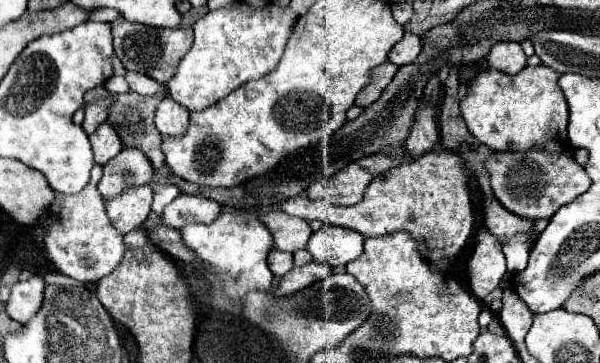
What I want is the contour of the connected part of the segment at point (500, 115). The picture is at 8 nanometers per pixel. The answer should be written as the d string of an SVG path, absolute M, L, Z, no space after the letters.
M547 65L525 67L519 75L507 75L495 69L483 71L469 85L461 101L461 115L469 131L493 151L529 151L541 147L547 153L567 151L567 101L557 83L559 73Z

